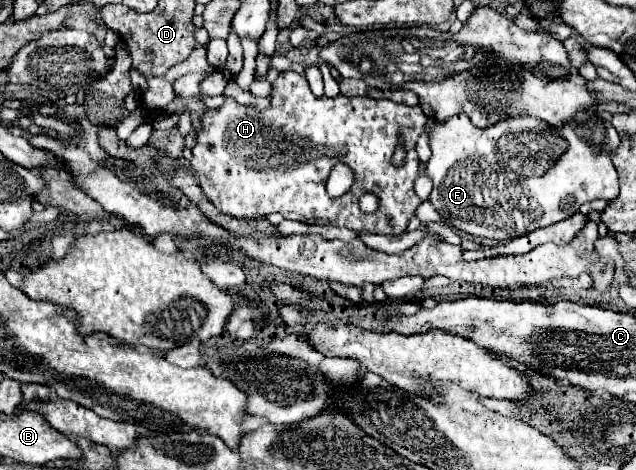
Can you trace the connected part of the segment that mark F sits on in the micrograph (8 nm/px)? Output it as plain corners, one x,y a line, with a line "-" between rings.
584,110
584,112
578,112
568,124
560,126
560,128
552,128
550,124
544,124
542,120
536,120
536,118
504,118
500,120
498,124
492,124
488,128
476,128
468,116
464,114
456,114
452,116
448,122
438,122
434,120
434,126
430,128
430,146
432,146
432,158
428,160
428,176
434,180
434,190
430,194
430,202
434,204
434,208
440,212
440,216
454,228
458,230
464,230
472,236
484,236
484,238
496,238
496,240
510,240
510,238
518,238
518,236
524,236
532,230
538,230
538,228
544,228
544,226
550,226
550,224
556,224
556,222
562,222
566,220
568,216
576,214
578,208
584,204
584,202
592,202
592,200
614,200
618,196
618,174
616,174
616,168
610,160
610,152
614,148
618,148
620,144
620,136
616,132
616,128
598,118
596,112
592,110

